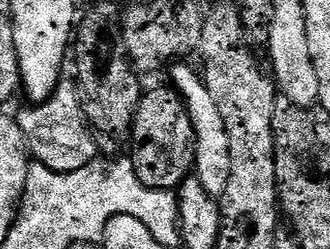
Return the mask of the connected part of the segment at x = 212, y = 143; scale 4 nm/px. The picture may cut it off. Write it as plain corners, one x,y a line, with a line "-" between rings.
176,62
171,65
171,87
184,99
186,110
190,114
190,122
196,135
196,163
194,174
202,182
204,189
217,198
223,197
226,182
230,182
230,134
226,134
226,122
222,122
222,114
218,106
214,106
214,98
204,85
203,75
196,72
188,62

